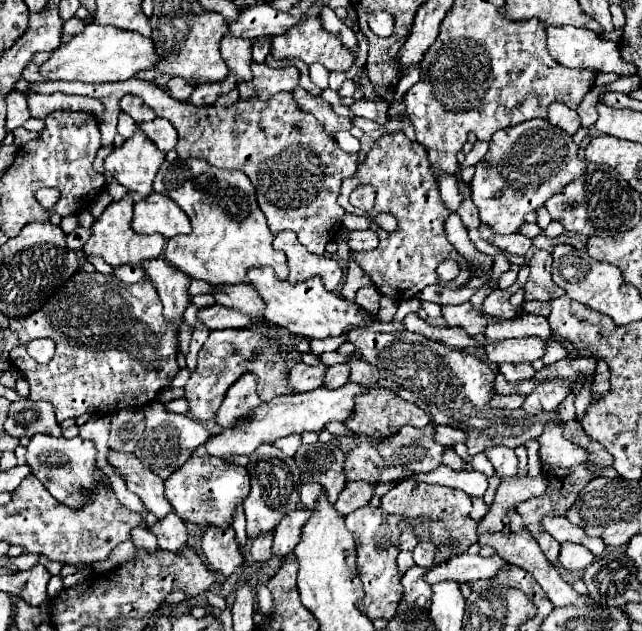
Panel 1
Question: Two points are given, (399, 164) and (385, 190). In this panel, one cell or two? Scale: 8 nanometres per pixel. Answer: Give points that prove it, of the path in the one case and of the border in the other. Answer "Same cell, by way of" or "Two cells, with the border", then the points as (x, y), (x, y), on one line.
Same cell, by way of (391, 180), (386, 189)

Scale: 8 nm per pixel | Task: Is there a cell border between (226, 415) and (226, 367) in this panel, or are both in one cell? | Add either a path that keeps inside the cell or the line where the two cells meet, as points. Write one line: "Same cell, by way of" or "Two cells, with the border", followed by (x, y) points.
Two cells, with the border (215, 419), (228, 388), (232, 387), (232, 384), (244, 372), (255, 373), (257, 393), (261, 401)

